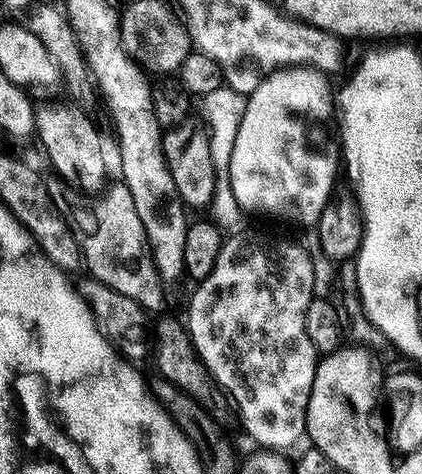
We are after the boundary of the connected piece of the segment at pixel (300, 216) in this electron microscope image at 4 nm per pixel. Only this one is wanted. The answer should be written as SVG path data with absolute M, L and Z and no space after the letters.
M296 64L271 71L255 91L247 96L232 155L226 162L227 186L241 210L264 211L292 219L304 224L304 227L317 224L324 207L335 192L336 175L340 173L340 147L337 142L332 143L328 129L328 125L333 124L336 113L336 97L329 81L329 76L323 71Z

